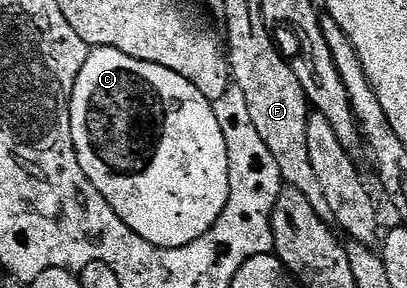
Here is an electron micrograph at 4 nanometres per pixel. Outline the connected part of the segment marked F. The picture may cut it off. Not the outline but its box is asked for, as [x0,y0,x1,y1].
[234,19,333,218]

